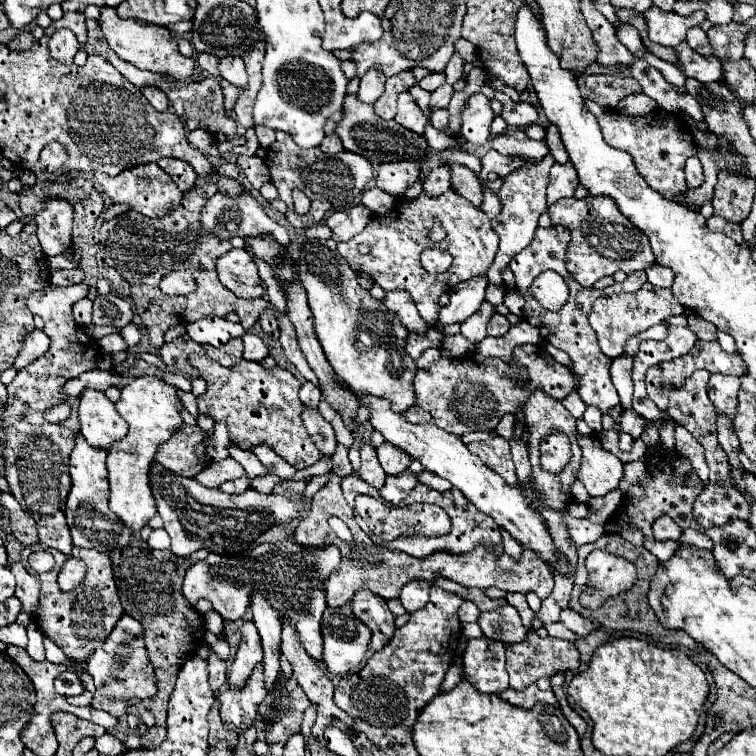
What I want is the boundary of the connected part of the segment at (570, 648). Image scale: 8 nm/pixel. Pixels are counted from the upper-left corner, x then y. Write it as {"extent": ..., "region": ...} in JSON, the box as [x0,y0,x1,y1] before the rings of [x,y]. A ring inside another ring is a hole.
{"extent":[506,630,580,690],"region":[[[528,630],[526,638],[518,644],[510,644],[506,648],[506,670],[510,674],[510,688],[522,690],[528,684],[534,684],[538,678],[542,676],[554,676],[558,672],[568,672],[568,670],[576,670],[580,666],[580,654],[576,650],[574,644],[566,642],[566,640],[558,640],[558,638],[540,638],[536,634],[536,630]]]}

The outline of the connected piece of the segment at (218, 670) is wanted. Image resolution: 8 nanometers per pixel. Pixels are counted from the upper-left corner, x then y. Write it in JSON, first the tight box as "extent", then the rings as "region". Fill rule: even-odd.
{"extent":[208,652,226,698],"region":[[[210,652],[210,658],[208,658],[208,676],[210,676],[210,688],[214,692],[214,698],[218,698],[220,694],[220,688],[224,686],[226,682],[226,662],[220,662],[220,658]]]}

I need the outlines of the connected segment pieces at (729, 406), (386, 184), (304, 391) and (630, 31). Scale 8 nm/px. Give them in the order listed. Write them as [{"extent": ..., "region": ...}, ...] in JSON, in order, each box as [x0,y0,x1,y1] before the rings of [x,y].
[{"extent":[708,374,740,420],"region":[[[722,374],[710,376],[708,396],[718,416],[728,416],[730,420],[734,420],[738,406],[738,390],[740,390],[740,378],[722,376]]]},{"extent":[376,160,422,198],"region":[[[416,160],[386,162],[386,164],[380,164],[378,168],[376,184],[388,194],[400,198],[420,178],[420,170],[422,166]]]},{"extent":[300,382,322,410],"region":[[[304,382],[304,384],[302,384],[302,388],[300,388],[300,402],[302,402],[304,406],[318,410],[320,398],[322,398],[322,394],[320,394],[320,390],[318,390],[312,382]]]},{"extent":[616,24,646,52],"region":[[[620,24],[620,28],[616,30],[620,42],[630,50],[630,52],[638,52],[638,50],[646,50],[642,40],[640,40],[640,34],[636,34],[636,28],[628,26],[628,24]]]}]

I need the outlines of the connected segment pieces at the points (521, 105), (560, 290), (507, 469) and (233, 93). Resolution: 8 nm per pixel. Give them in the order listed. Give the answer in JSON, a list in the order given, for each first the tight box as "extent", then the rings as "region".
[{"extent":[496,92,534,126],"region":[[[496,92],[496,100],[502,102],[504,110],[500,116],[506,118],[506,122],[510,126],[528,126],[534,122],[528,118],[528,108],[534,108],[534,106],[530,106],[526,102],[512,102],[506,94],[500,94],[500,92]]]},{"extent":[530,272,568,312],"region":[[[542,272],[530,286],[530,294],[540,302],[542,308],[558,312],[568,300],[568,286],[556,272]]]},{"extent":[468,436,516,484],"region":[[[496,436],[490,442],[472,442],[472,444],[468,444],[468,448],[490,470],[500,474],[508,484],[516,484],[516,472],[514,472],[514,462],[510,458],[508,440],[504,440],[502,436]]]},{"extent":[220,80,242,114],"region":[[[222,80],[222,82],[220,82],[220,86],[222,86],[222,92],[224,92],[224,106],[226,106],[228,114],[230,114],[230,112],[232,112],[232,108],[234,108],[234,104],[236,104],[238,94],[242,92],[242,88],[240,88],[240,86],[234,86],[234,84],[226,82],[226,80]]]}]

